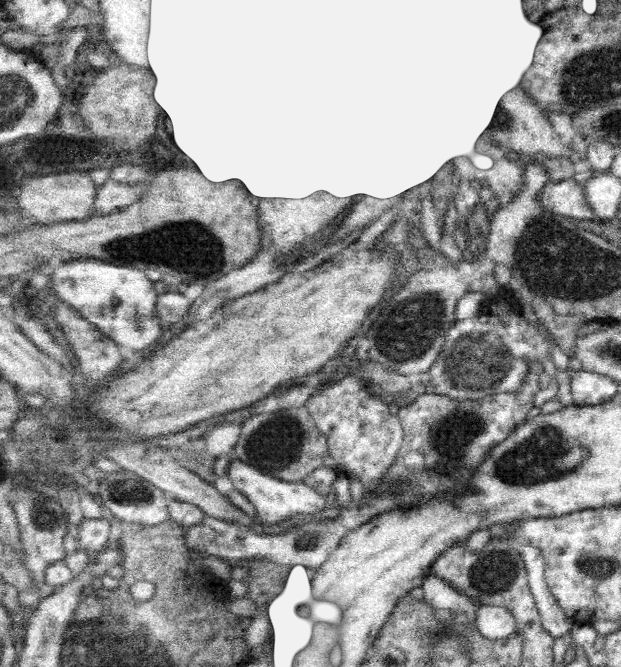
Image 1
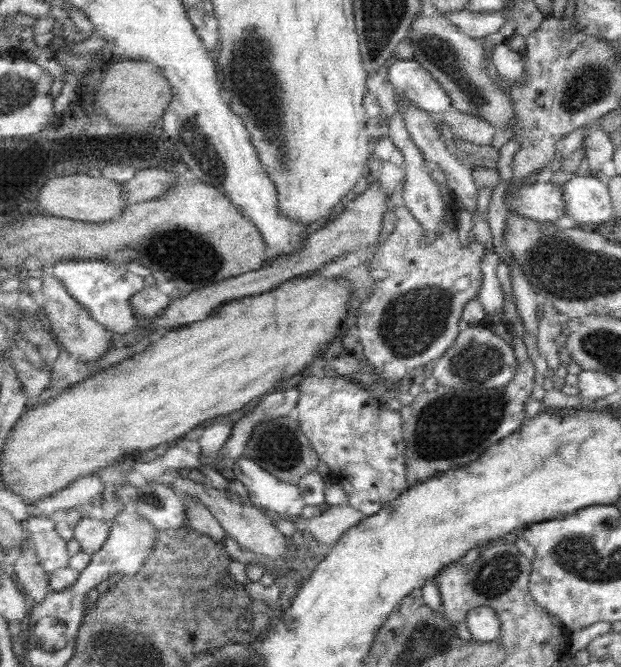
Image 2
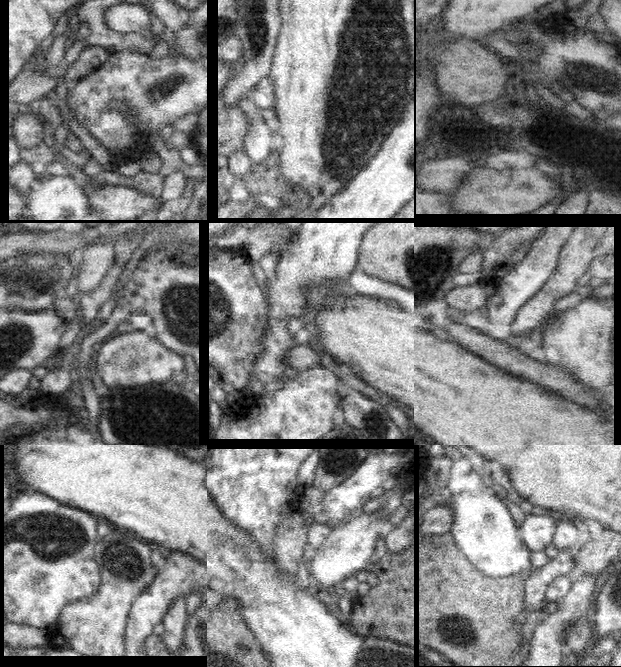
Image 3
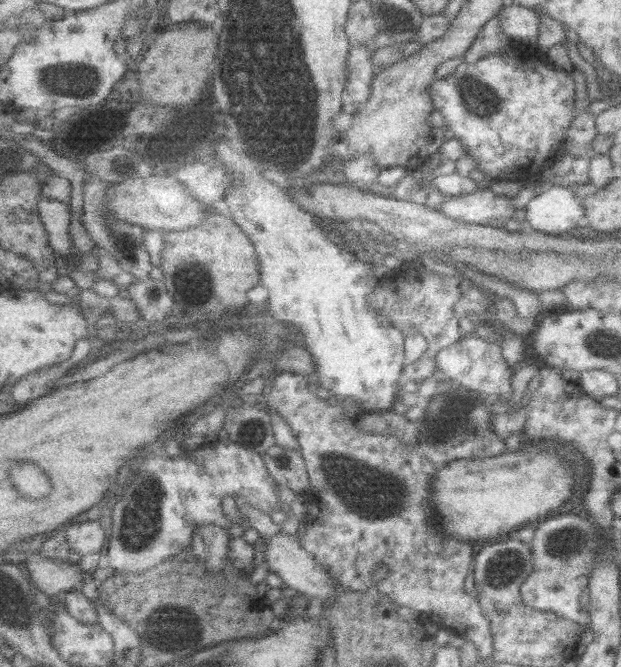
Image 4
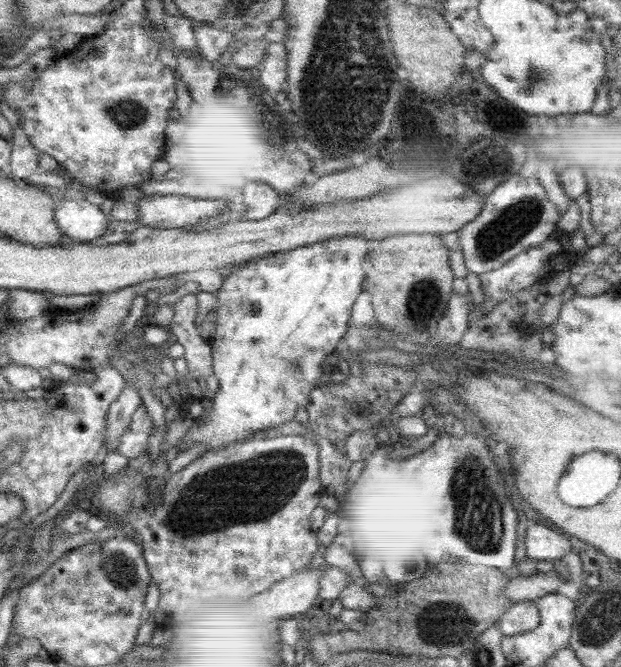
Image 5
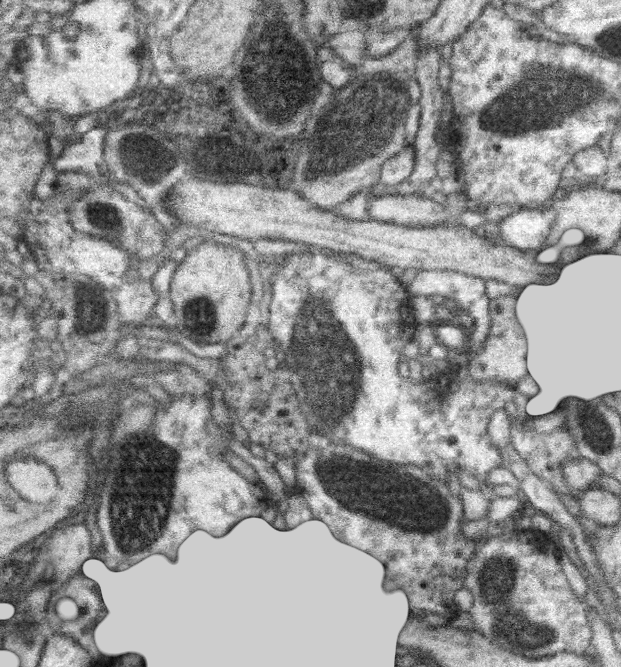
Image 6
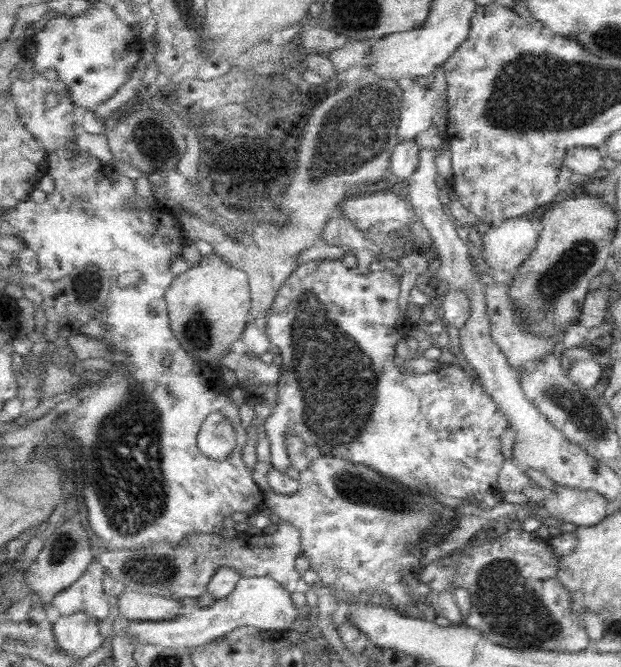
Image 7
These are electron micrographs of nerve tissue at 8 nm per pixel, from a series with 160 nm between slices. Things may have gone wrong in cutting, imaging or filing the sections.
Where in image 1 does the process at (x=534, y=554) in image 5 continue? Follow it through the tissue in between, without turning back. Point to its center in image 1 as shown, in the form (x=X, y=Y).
(x=94, y=537)

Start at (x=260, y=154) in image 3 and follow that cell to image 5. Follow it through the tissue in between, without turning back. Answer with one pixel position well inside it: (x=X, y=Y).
(x=258, y=201)

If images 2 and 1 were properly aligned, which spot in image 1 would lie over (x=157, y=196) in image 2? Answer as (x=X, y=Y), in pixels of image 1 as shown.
(x=157, y=196)

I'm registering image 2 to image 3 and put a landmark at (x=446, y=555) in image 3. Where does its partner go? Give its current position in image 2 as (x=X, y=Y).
(x=179, y=557)

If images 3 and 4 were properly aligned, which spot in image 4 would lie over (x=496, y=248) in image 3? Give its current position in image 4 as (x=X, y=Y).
(x=116, y=244)

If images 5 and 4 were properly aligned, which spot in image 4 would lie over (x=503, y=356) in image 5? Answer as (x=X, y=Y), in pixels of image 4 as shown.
(x=117, y=356)

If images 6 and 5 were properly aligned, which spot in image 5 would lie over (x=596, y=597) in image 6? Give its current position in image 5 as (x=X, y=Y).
(x=24, y=597)

